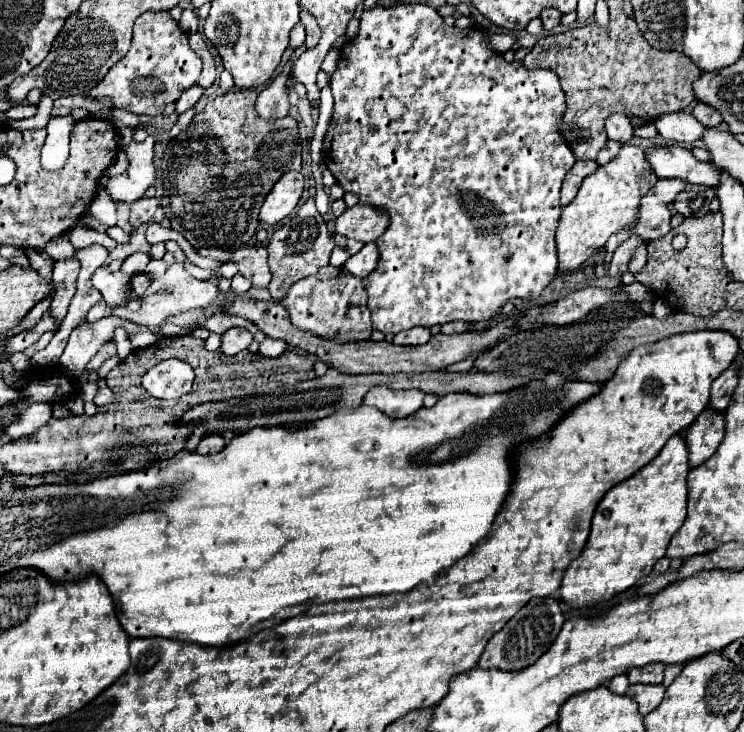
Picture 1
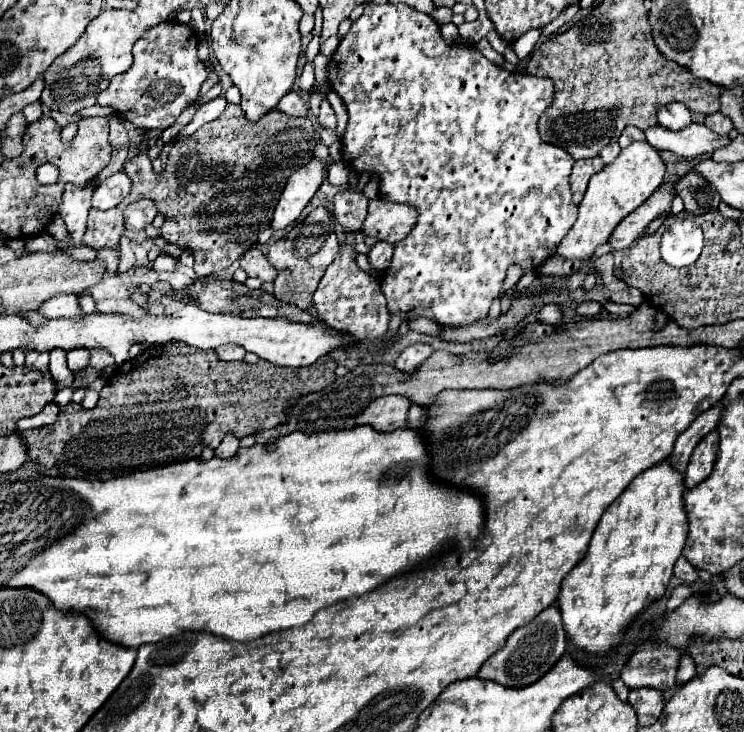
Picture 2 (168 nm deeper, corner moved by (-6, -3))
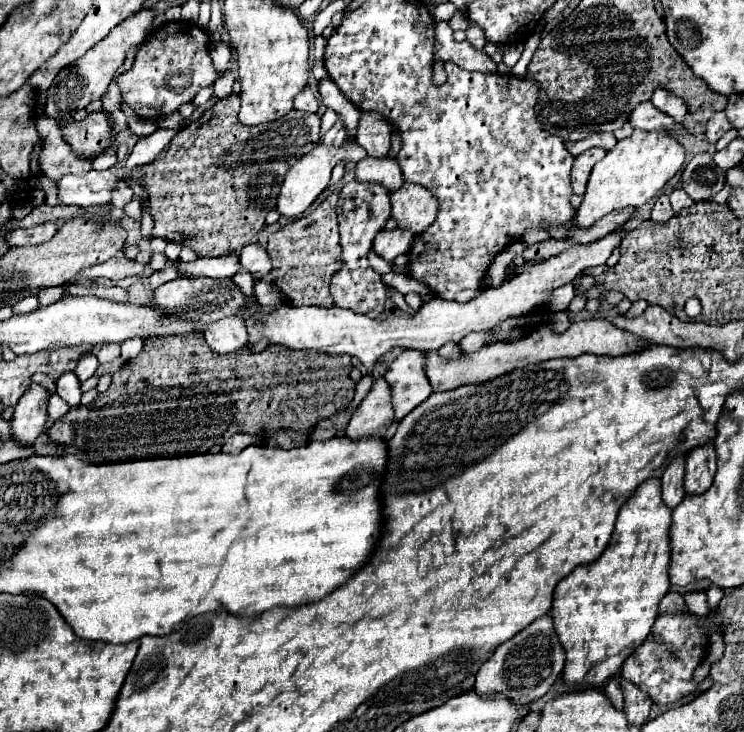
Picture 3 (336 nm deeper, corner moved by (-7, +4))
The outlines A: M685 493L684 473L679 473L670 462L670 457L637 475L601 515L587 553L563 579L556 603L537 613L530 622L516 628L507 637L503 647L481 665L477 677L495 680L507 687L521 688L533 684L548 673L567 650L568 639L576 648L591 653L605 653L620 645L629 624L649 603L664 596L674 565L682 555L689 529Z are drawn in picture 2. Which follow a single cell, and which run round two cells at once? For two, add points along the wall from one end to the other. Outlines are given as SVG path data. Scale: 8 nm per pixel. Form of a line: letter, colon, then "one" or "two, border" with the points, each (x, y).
A: two, border (555, 603), (561, 614), (563, 632), (568, 638)

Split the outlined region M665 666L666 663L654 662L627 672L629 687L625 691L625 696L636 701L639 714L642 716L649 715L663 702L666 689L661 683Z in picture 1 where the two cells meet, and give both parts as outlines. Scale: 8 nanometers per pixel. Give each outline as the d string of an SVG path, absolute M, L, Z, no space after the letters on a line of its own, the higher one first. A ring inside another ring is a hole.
M649 663L646 667L632 668L627 672L629 684L661 684L666 663Z
M629 684L625 696L636 701L639 714L647 716L663 702L665 691L662 684Z

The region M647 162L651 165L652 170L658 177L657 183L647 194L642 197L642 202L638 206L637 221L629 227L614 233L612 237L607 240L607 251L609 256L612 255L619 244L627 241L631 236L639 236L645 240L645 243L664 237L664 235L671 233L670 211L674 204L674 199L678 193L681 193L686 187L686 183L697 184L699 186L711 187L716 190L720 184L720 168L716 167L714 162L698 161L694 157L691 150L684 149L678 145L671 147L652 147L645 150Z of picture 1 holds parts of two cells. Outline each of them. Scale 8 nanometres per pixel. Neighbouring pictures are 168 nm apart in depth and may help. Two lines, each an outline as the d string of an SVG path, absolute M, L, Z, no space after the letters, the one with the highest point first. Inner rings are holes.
M678 145L645 150L647 162L658 178L681 179L689 184L711 187L720 184L720 168L714 162L698 161L691 150Z
M658 178L657 183L642 197L638 206L637 221L629 227L614 233L607 240L607 251L612 255L619 244L627 241L631 236L639 236L645 243L664 237L671 233L670 211L674 199L686 187L681 179Z

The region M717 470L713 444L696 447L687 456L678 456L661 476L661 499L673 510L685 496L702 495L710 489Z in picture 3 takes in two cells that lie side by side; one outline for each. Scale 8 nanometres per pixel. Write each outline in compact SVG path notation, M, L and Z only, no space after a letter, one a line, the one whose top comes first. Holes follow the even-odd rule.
M713 444L696 447L685 456L683 487L685 496L702 495L710 489L717 470L717 458Z
M685 456L676 457L661 476L661 499L670 510L680 505L685 498L683 487L685 461Z

